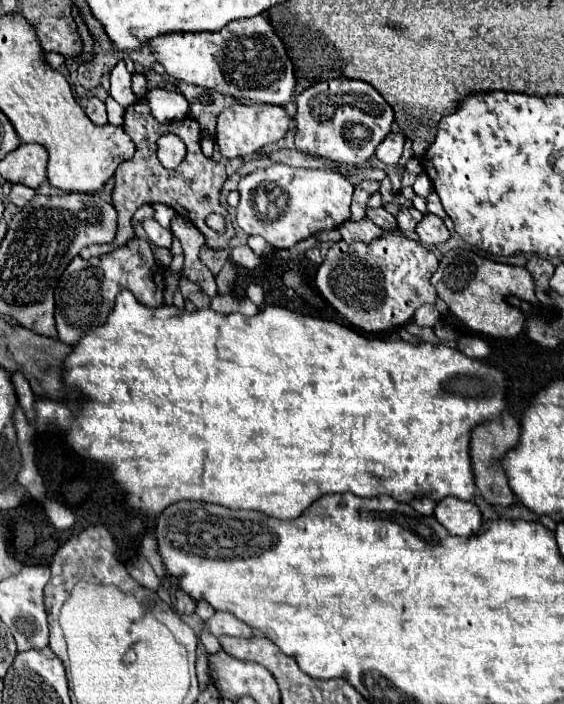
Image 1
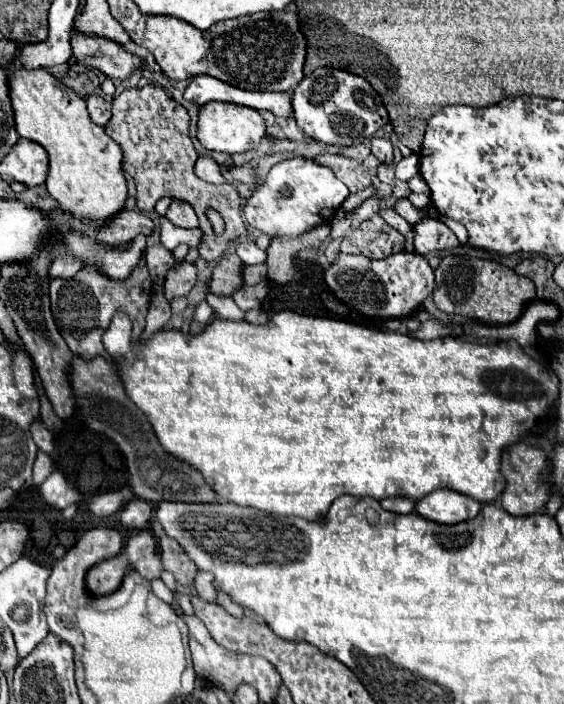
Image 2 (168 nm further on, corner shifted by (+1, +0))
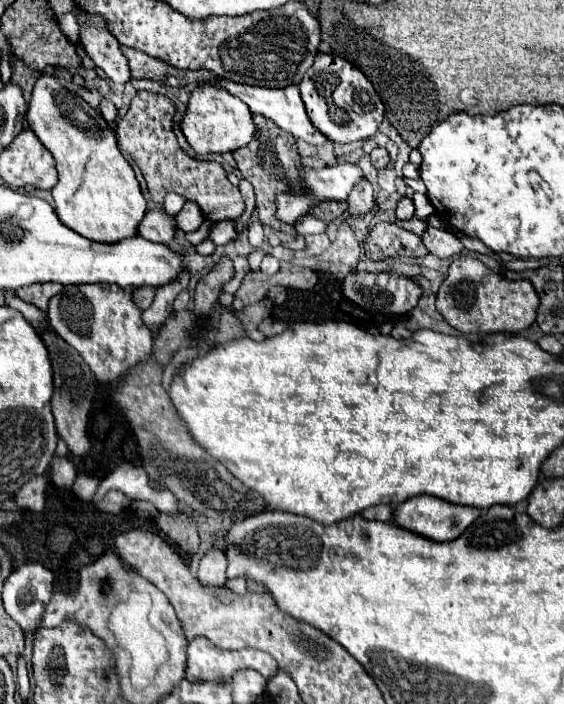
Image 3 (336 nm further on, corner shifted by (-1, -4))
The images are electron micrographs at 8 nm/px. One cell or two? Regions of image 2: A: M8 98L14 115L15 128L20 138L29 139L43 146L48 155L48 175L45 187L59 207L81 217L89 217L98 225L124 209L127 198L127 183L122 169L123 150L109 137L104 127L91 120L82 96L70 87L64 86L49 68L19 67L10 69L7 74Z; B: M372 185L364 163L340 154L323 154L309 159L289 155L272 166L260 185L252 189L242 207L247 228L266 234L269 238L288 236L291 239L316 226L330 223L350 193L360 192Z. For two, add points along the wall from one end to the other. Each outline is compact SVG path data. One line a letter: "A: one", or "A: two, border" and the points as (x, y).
A: one
B: two, border (312, 160), (328, 167), (350, 192)

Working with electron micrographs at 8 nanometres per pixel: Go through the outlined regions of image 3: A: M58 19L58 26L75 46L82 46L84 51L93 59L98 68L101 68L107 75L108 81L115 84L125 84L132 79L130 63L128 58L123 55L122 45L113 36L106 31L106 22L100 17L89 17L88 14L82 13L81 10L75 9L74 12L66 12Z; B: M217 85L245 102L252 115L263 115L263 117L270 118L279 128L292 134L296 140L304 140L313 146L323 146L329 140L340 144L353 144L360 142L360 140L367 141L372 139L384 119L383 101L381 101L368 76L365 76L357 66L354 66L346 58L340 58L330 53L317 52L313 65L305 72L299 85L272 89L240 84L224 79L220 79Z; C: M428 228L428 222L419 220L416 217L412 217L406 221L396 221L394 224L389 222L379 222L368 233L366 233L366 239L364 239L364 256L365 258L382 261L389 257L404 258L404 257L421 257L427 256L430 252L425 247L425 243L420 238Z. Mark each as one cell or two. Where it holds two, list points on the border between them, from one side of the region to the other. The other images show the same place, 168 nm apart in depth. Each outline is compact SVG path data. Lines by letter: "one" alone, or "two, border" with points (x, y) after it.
A: two, border (74, 12), (79, 25), (79, 36), (82, 45)
B: two, border (298, 85), (299, 95), (309, 120), (329, 139)
C: two, border (395, 223), (412, 231), (419, 237)

